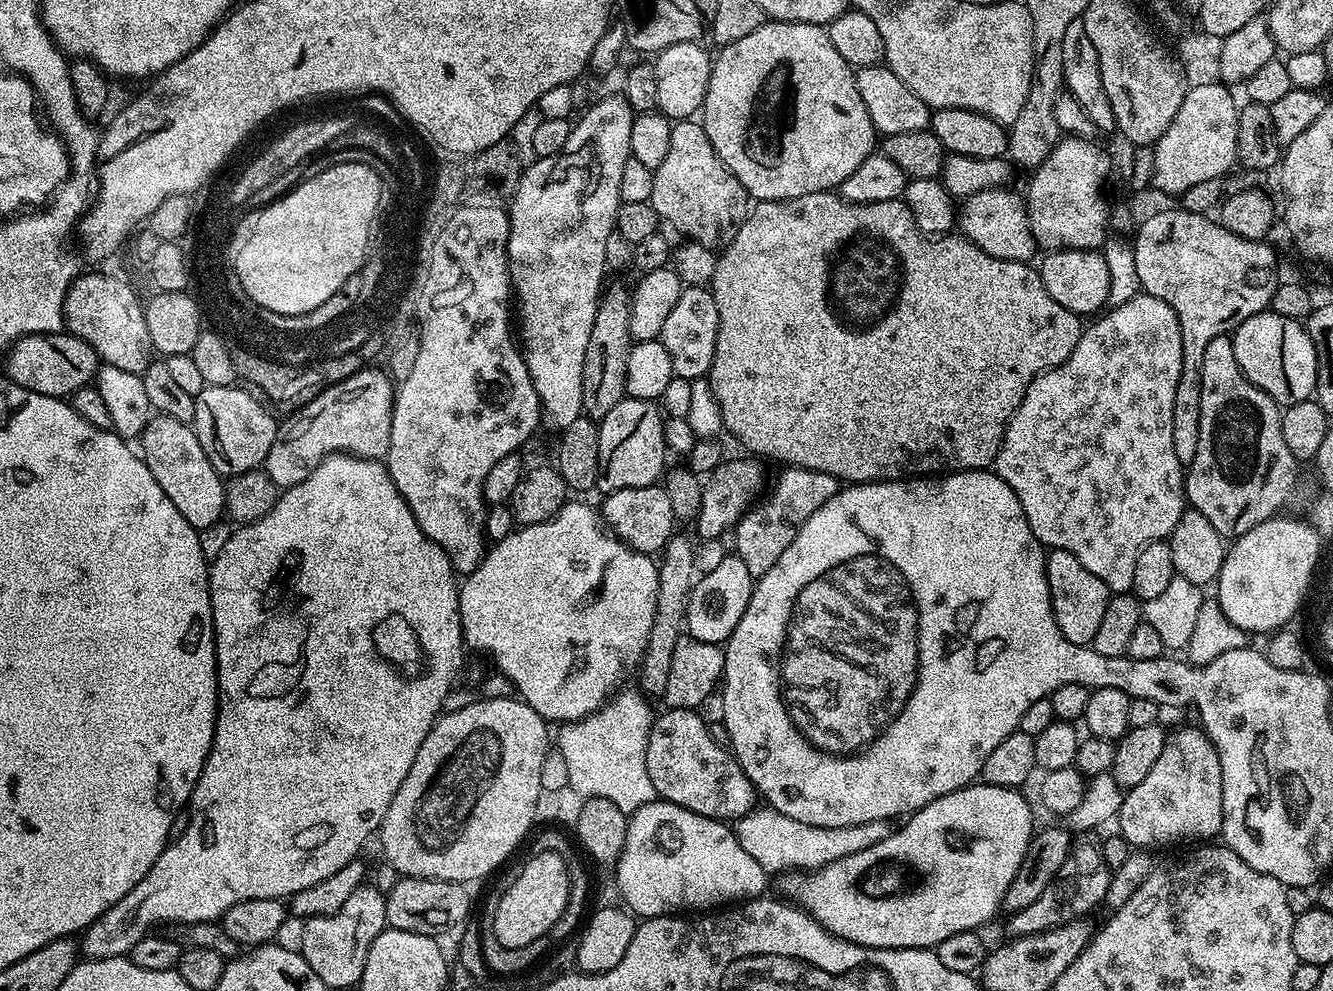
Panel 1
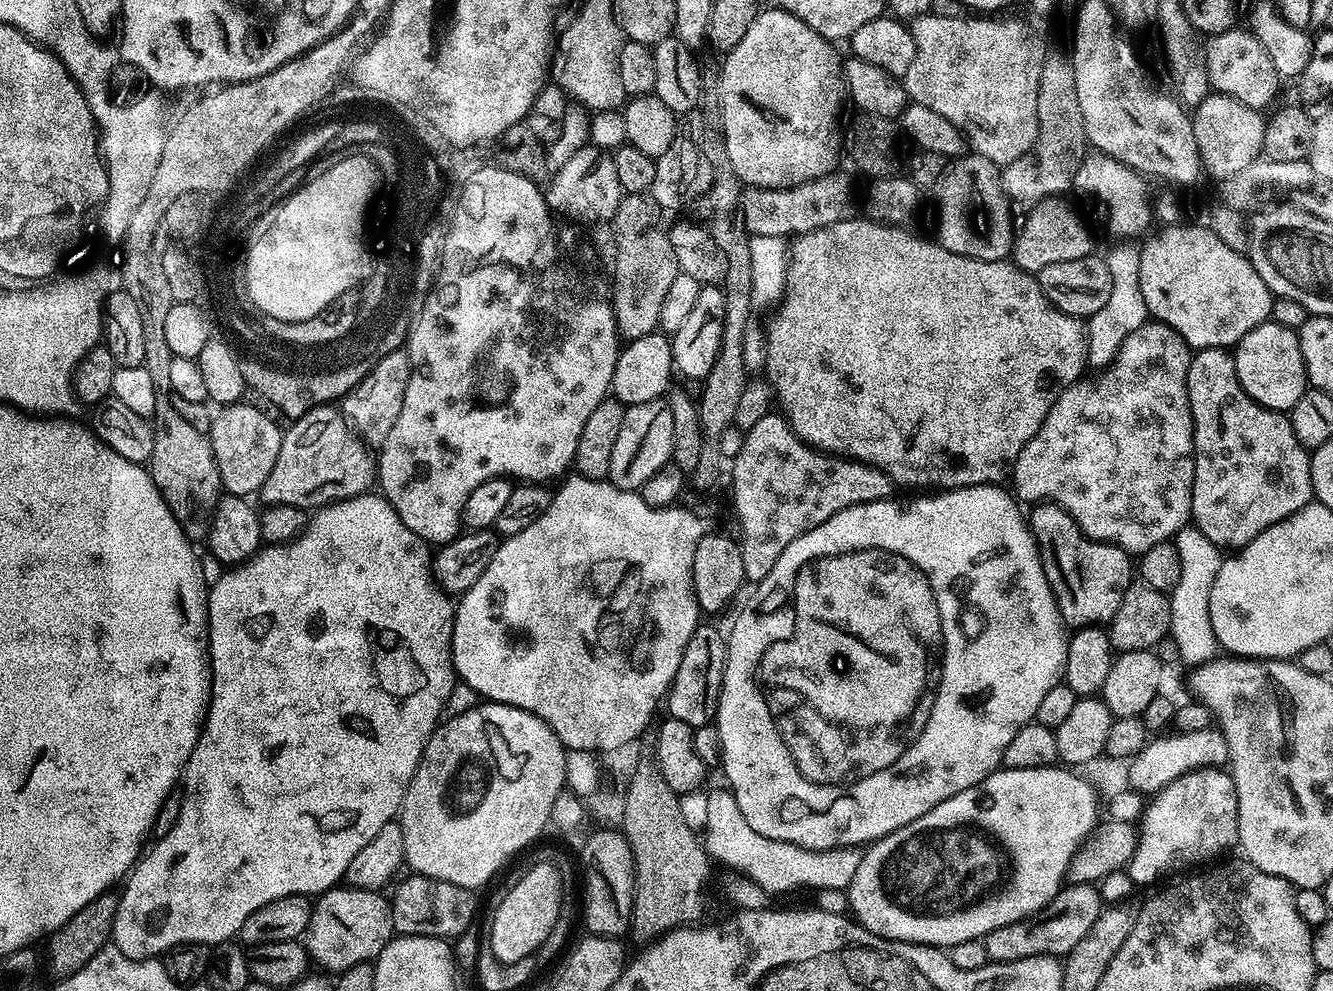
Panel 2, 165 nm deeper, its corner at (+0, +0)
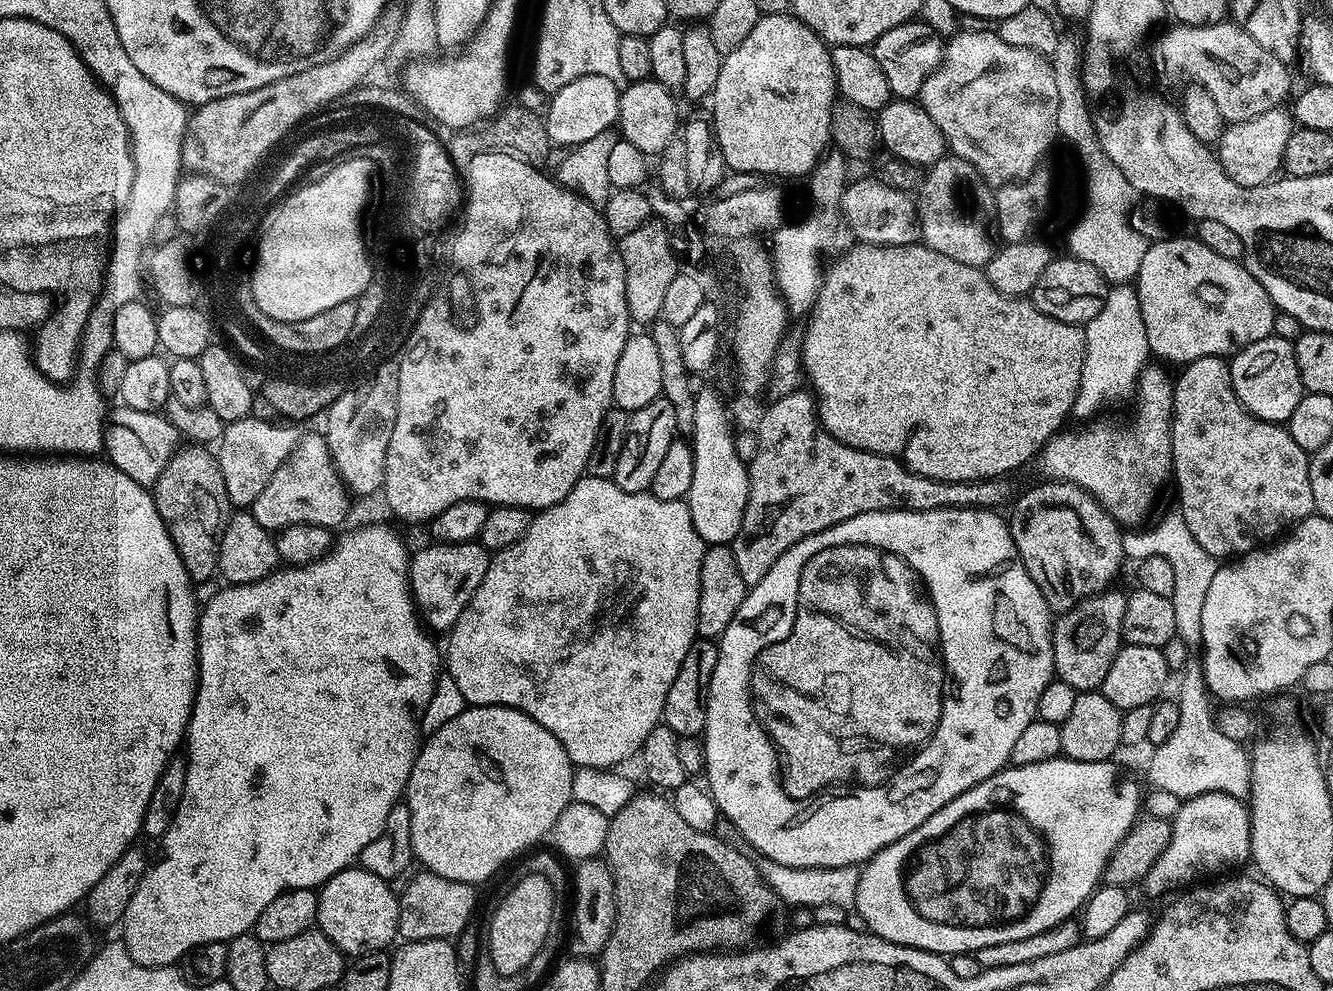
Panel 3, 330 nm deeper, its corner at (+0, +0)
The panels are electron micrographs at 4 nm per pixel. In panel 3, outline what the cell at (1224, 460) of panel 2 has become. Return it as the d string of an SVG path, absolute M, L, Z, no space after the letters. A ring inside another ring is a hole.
M1207 356L1183 365L1179 372L1180 377L1175 377L1172 390L1172 472L1174 478L1176 476L1176 492L1180 495L1178 510L1183 514L1186 526L1190 526L1190 534L1194 534L1198 546L1202 546L1202 550L1206 550L1217 558L1223 558L1223 556L1236 558L1279 537L1285 530L1299 524L1307 516L1313 515L1316 512L1316 503L1314 494L1310 490L1309 453L1304 452L1302 446L1294 442L1294 438L1290 438L1287 427L1283 423L1259 420L1254 413L1244 407L1244 403L1236 397L1236 391L1232 385L1232 370L1229 361L1219 356Z

